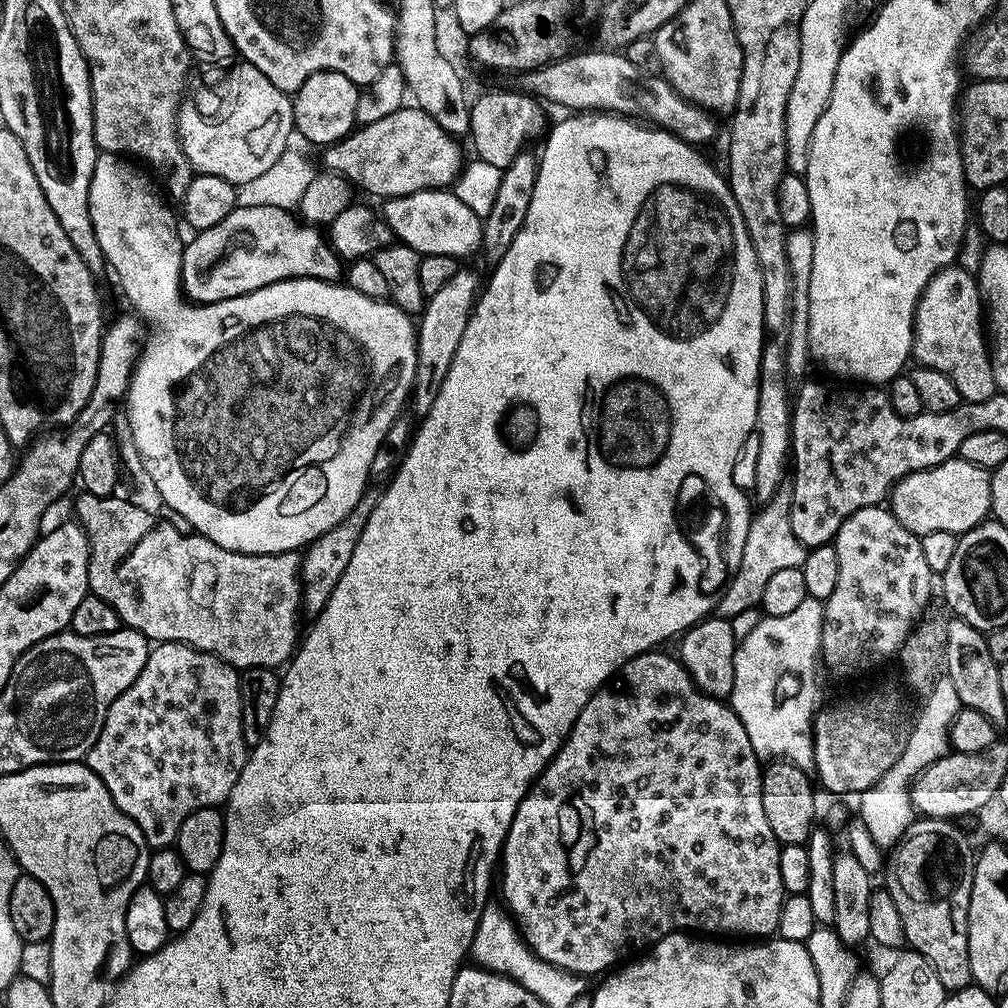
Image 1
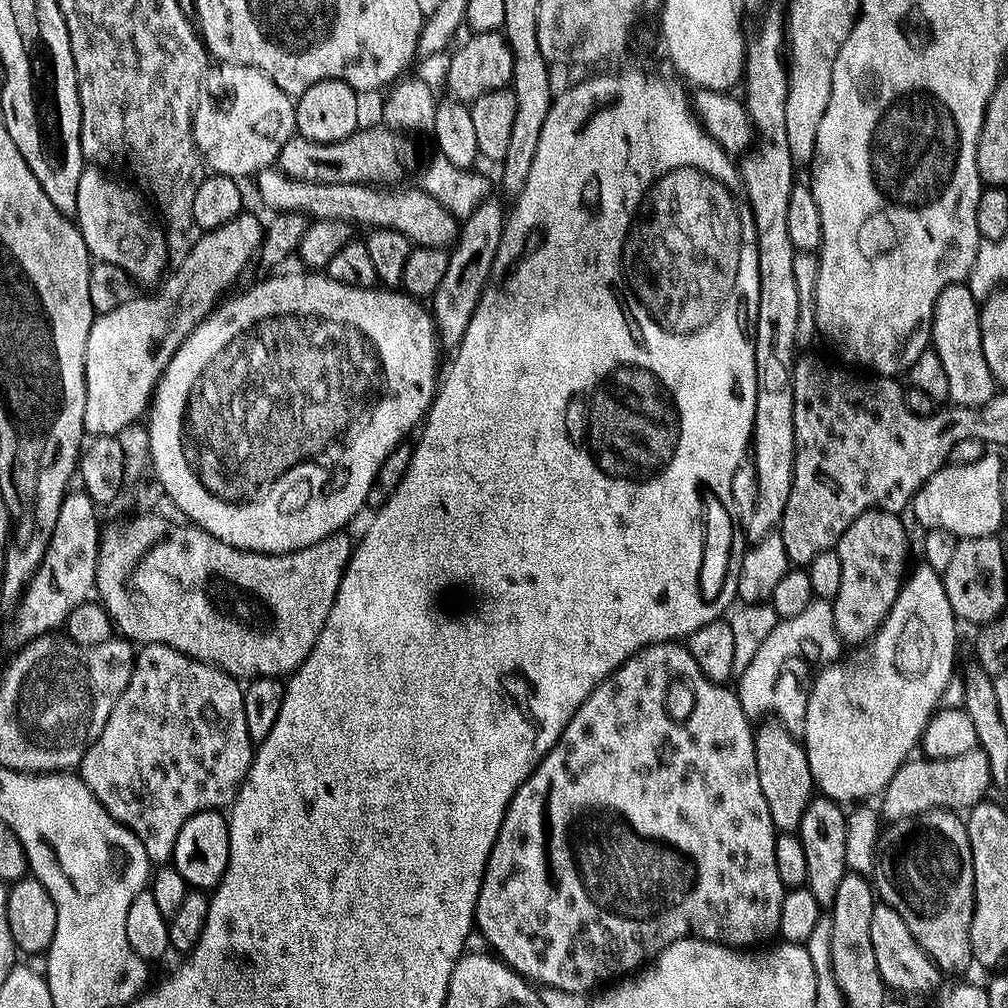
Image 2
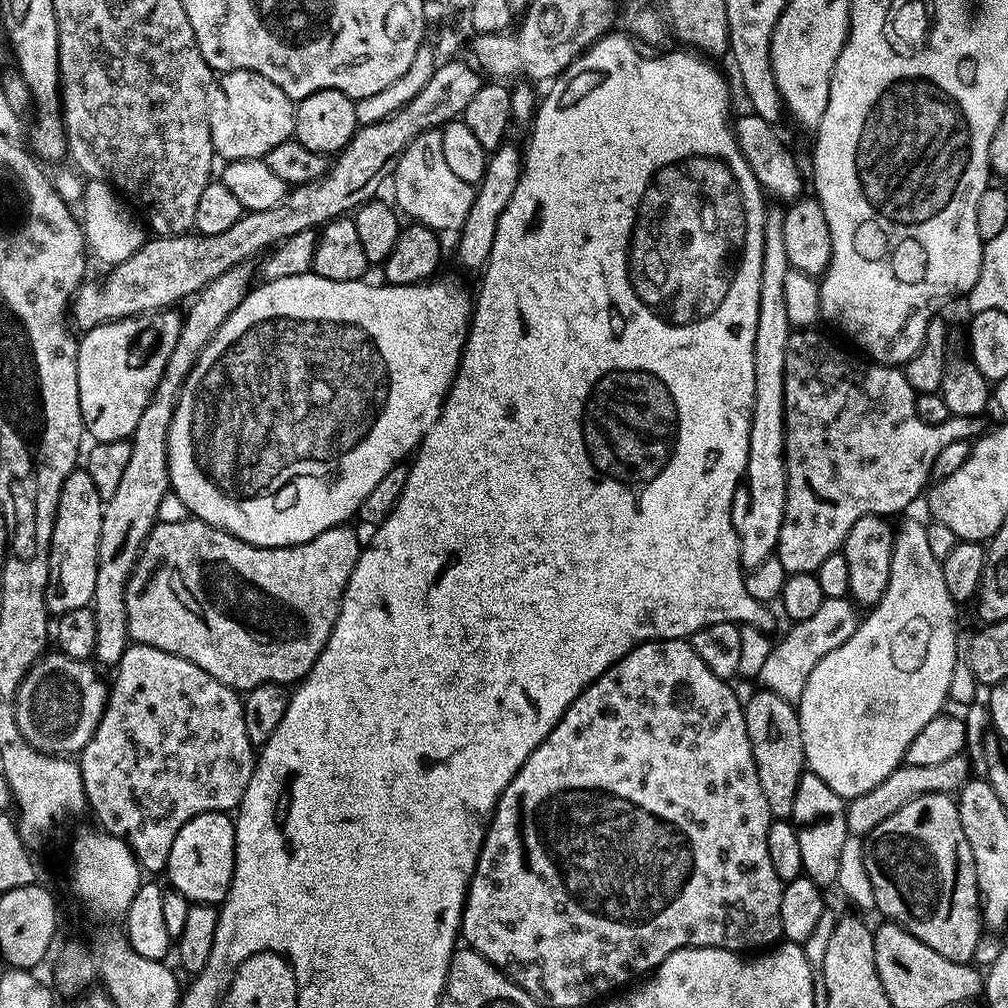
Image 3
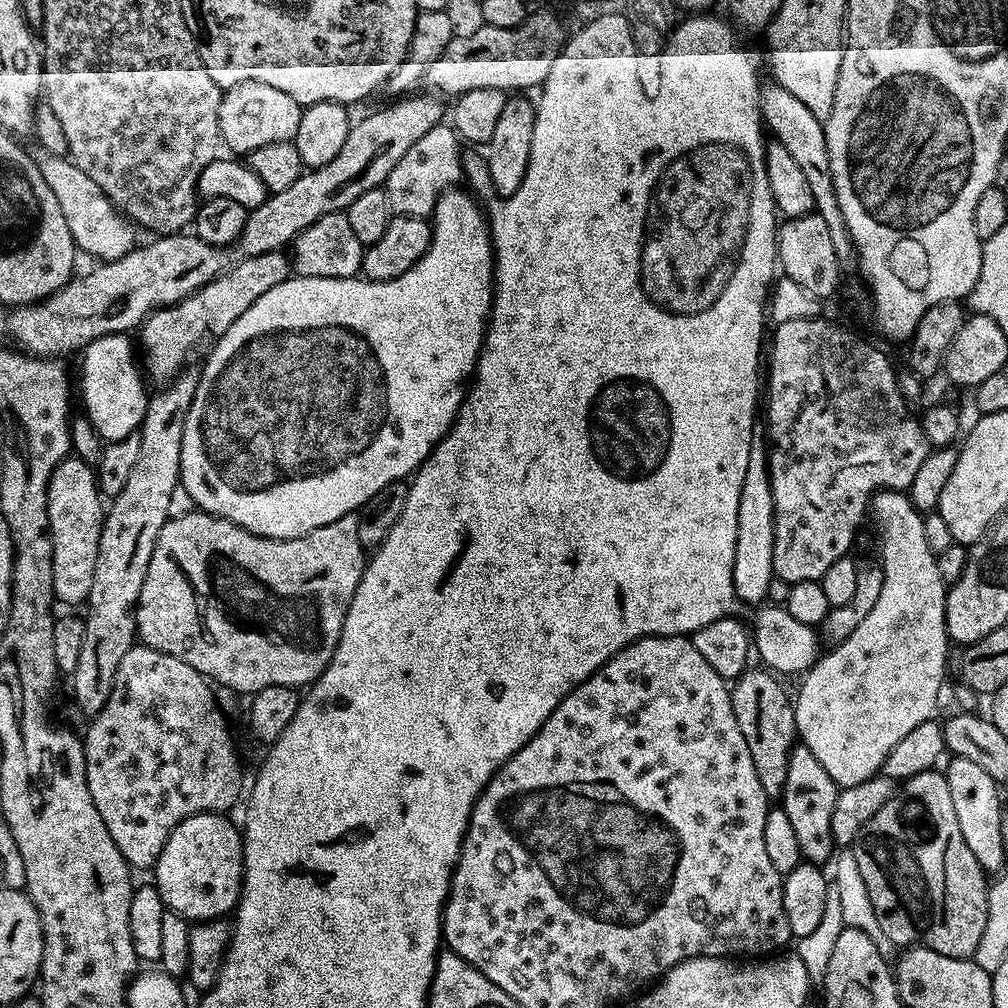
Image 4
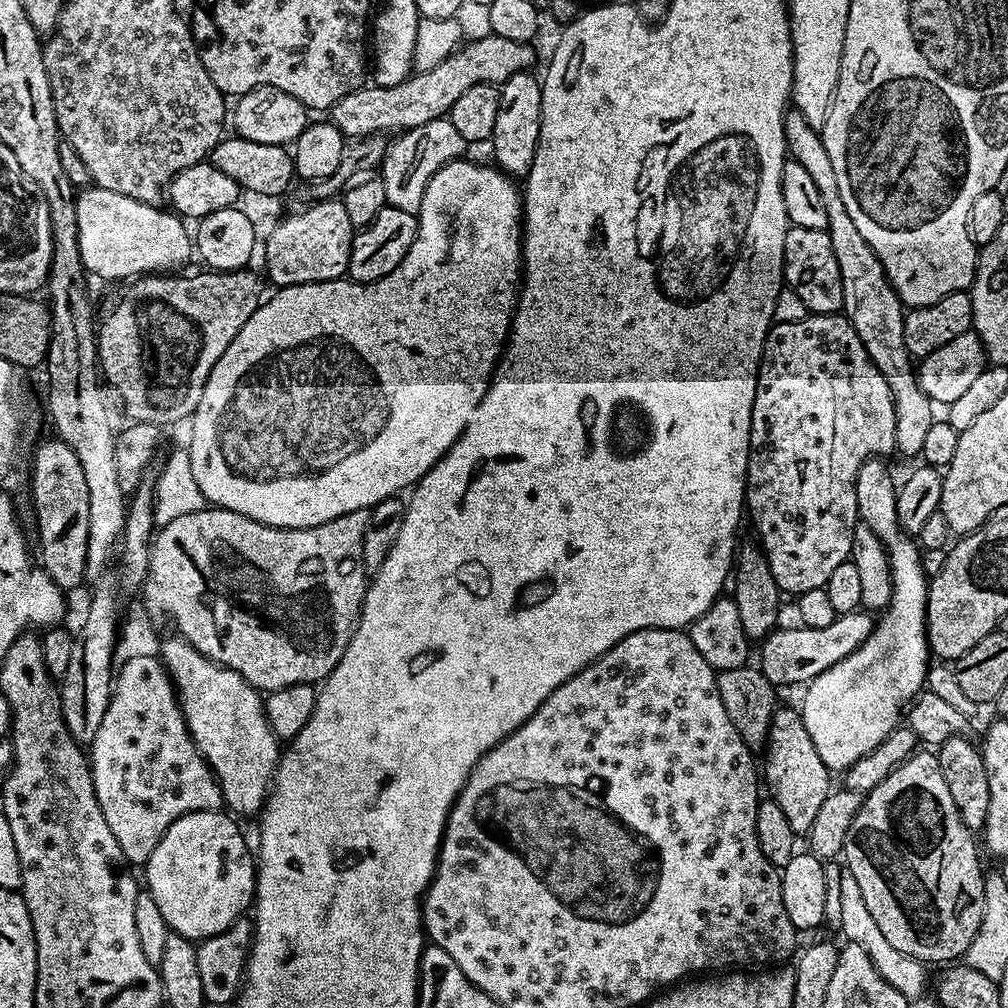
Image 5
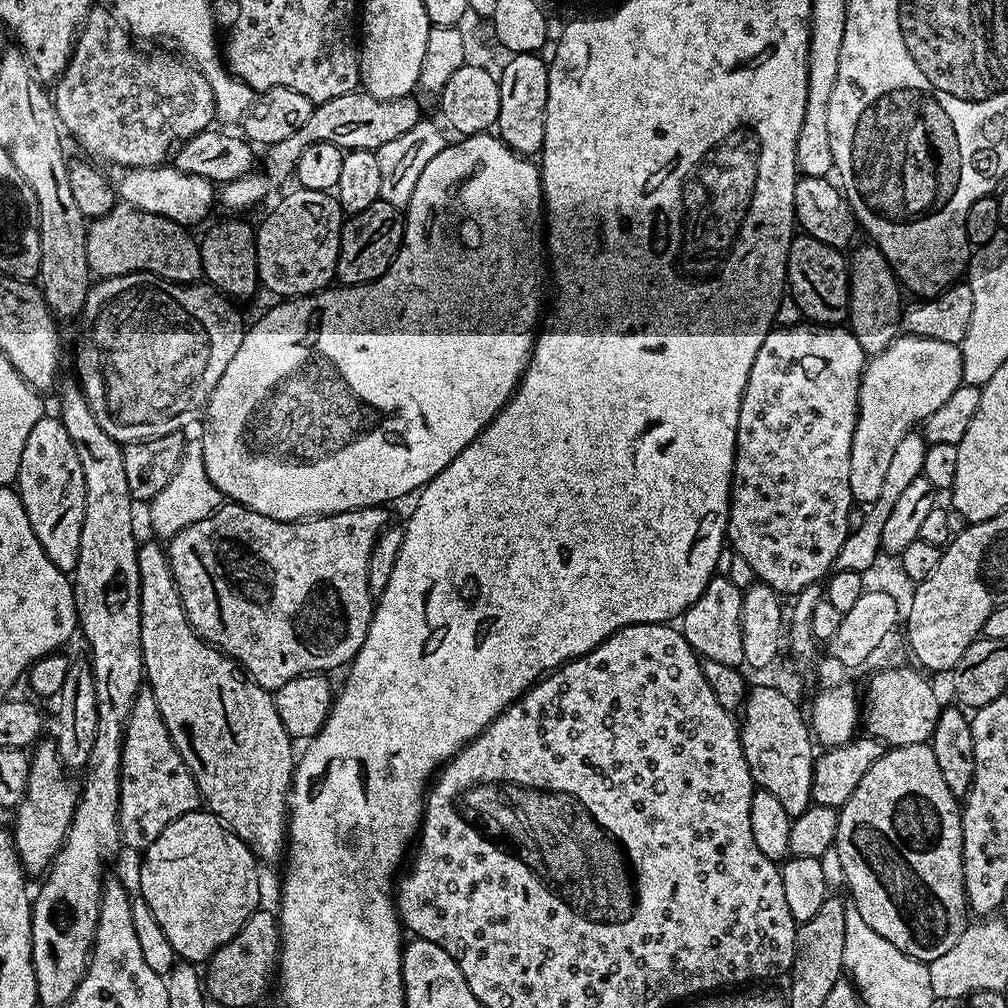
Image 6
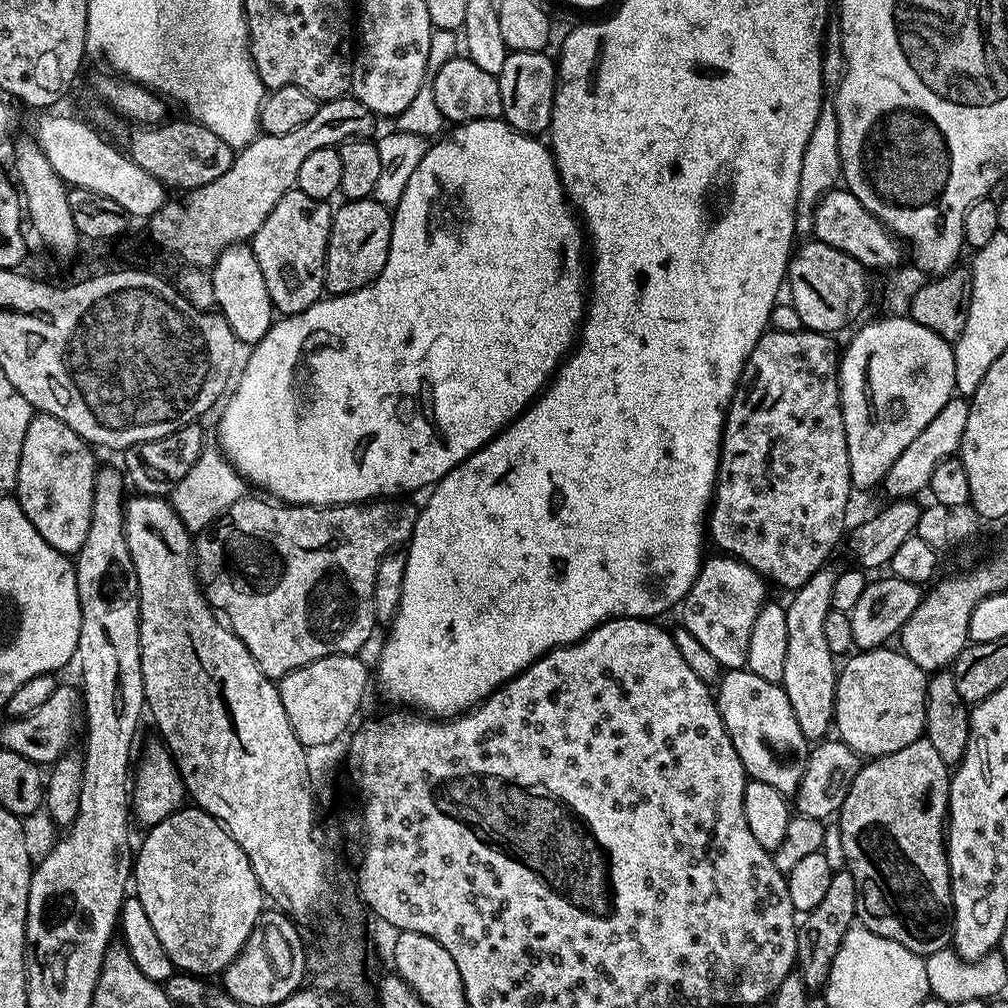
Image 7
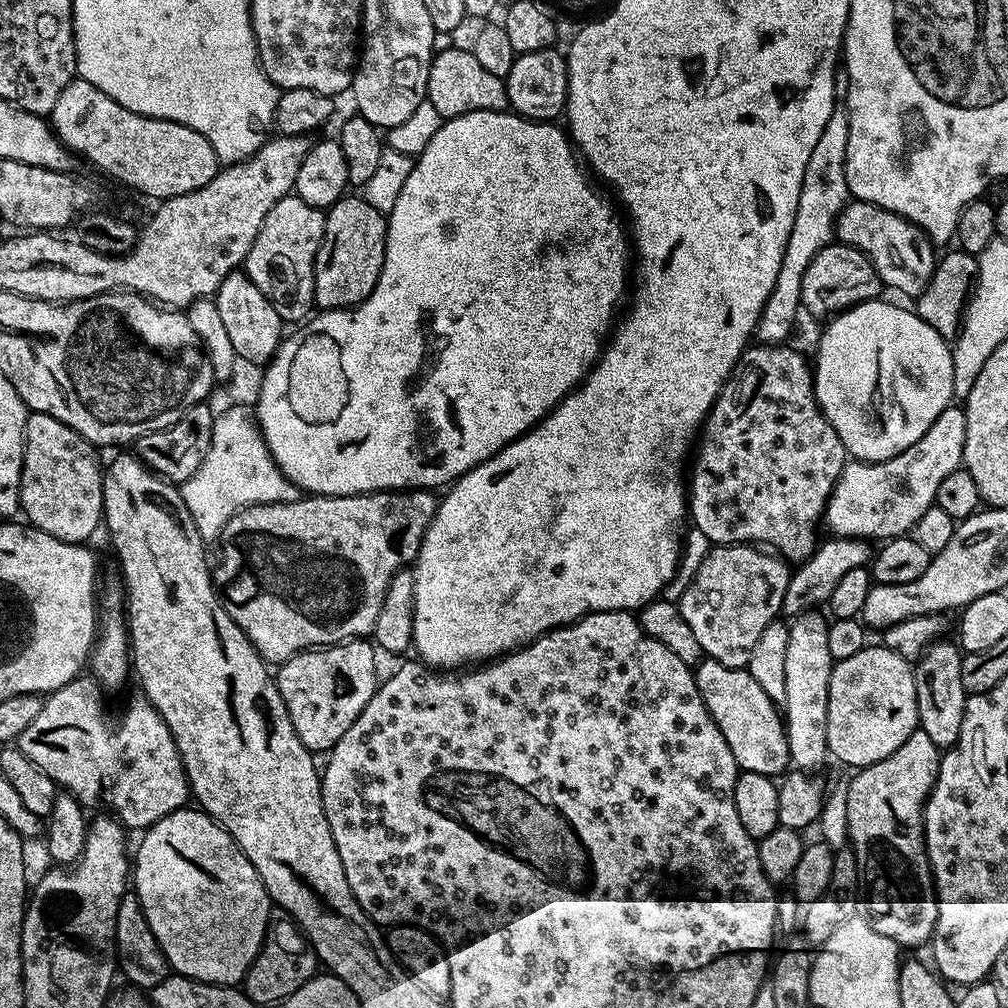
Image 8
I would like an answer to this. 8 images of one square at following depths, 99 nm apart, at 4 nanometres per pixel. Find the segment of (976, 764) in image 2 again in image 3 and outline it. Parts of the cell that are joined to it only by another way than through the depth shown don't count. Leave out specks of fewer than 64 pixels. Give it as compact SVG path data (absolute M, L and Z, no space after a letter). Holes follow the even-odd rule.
M961 754L954 758L946 758L946 762L937 762L934 766L914 766L903 763L899 768L893 770L874 790L870 790L861 796L851 797L847 801L846 811L848 814L848 831L851 835L858 837L867 836L878 822L886 822L894 810L906 806L914 798L931 792L947 792L949 794L959 793L960 787L970 779L968 772L967 755Z

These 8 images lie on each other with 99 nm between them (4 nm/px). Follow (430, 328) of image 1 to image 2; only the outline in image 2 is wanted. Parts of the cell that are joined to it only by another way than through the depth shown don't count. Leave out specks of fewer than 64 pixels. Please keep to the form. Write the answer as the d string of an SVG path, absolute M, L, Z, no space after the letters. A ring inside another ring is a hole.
M495 198L484 200L469 217L462 220L456 234L455 245L448 254L450 266L446 266L442 283L430 298L432 321L436 324L436 335L441 349L459 348L466 334L466 326L470 326L470 318L474 318L474 310L488 284L494 258L498 254L498 246L504 233L506 204L504 208L505 201L500 200Z

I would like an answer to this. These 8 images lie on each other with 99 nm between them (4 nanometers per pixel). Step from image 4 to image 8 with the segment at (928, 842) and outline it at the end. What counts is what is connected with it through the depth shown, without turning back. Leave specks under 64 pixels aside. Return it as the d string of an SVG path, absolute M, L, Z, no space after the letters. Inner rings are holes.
M917 730L902 742L902 746L898 746L898 750L894 750L894 754L890 754L890 758L882 758L882 762L859 769L853 775L856 777L847 781L848 844L858 862L859 887L864 888L863 911L868 924L874 926L878 934L886 934L886 938L905 949L927 945L938 920L936 883L932 880L932 867L924 845L924 804L936 781L941 755L941 749L934 746L934 741Z

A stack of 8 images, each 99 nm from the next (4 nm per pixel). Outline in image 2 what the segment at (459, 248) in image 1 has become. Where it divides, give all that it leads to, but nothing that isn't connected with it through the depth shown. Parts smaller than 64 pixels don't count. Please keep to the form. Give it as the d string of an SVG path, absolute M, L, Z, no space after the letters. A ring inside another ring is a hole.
M275 167L256 173L254 181L263 207L273 208L271 211L276 214L302 212L312 220L341 220L353 226L365 224L368 230L393 228L398 234L406 234L413 245L422 248L448 248L456 242L457 218L420 186L385 190L371 184L319 184L295 180Z

